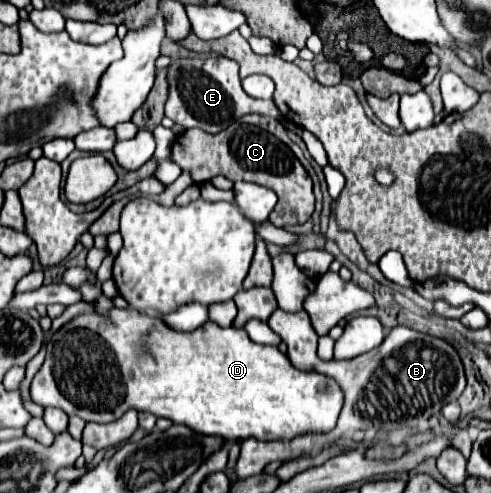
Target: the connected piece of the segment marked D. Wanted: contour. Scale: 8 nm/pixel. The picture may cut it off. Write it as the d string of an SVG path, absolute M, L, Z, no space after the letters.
M113 307L109 313L101 315L101 313L85 313L79 315L75 319L71 319L69 323L65 323L59 331L53 331L49 341L47 341L47 355L45 361L41 365L41 369L35 373L33 381L31 381L31 399L35 403L39 403L41 407L59 407L63 409L67 415L79 415L85 421L95 421L95 423L109 423L119 419L125 411L135 409L135 411L149 411L157 417L165 417L173 423L181 423L187 425L189 429L195 429L197 433L203 435L221 435L227 441L235 441L235 439L247 439L247 437L259 437L261 441L275 441L275 439L291 439L297 433L311 433L311 431L331 431L337 423L341 405L343 405L343 391L339 389L339 385L327 377L327 375L319 375L319 373L307 373L301 371L297 367L291 365L291 361L287 359L287 355L283 355L277 347L271 345L259 345L253 343L247 337L247 331L243 329L235 329L235 327L219 327L213 321L207 321L205 325L197 327L195 331L183 333L183 331L175 331L171 327L167 327L167 323L161 317L149 317L145 313L133 311L133 309L117 309Z

